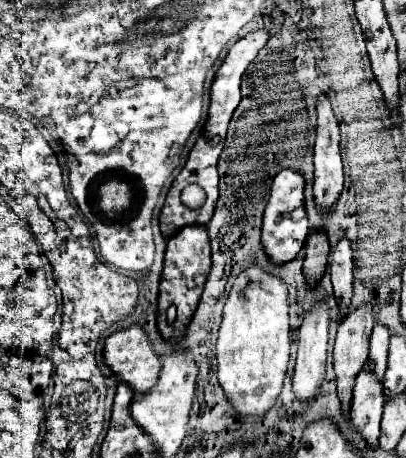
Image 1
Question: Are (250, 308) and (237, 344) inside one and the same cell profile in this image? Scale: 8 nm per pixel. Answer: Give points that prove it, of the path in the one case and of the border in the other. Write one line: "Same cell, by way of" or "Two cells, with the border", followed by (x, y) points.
Same cell, by way of (253, 332)

